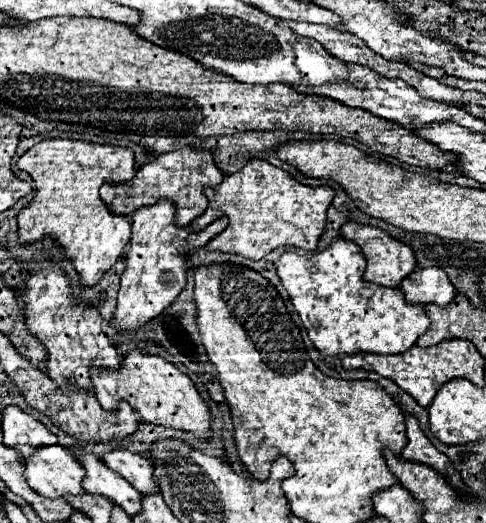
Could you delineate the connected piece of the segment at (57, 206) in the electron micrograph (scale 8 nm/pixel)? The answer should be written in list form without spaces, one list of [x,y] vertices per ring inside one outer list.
[[[43,140],[37,146],[29,148],[17,162],[19,170],[25,170],[35,182],[33,200],[25,210],[19,212],[19,244],[33,244],[43,238],[53,238],[65,252],[65,258],[71,260],[73,268],[81,278],[81,286],[95,286],[103,278],[103,274],[121,258],[123,248],[131,238],[131,216],[115,216],[107,210],[103,200],[99,198],[99,188],[103,184],[121,184],[135,176],[135,160],[133,152],[127,148],[115,146],[101,146],[101,144],[87,144],[79,140]]]

